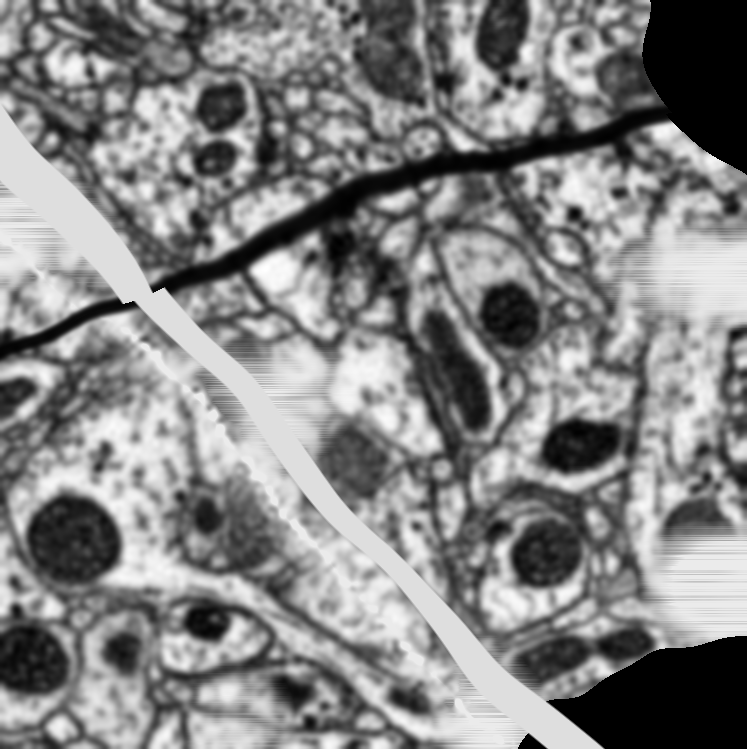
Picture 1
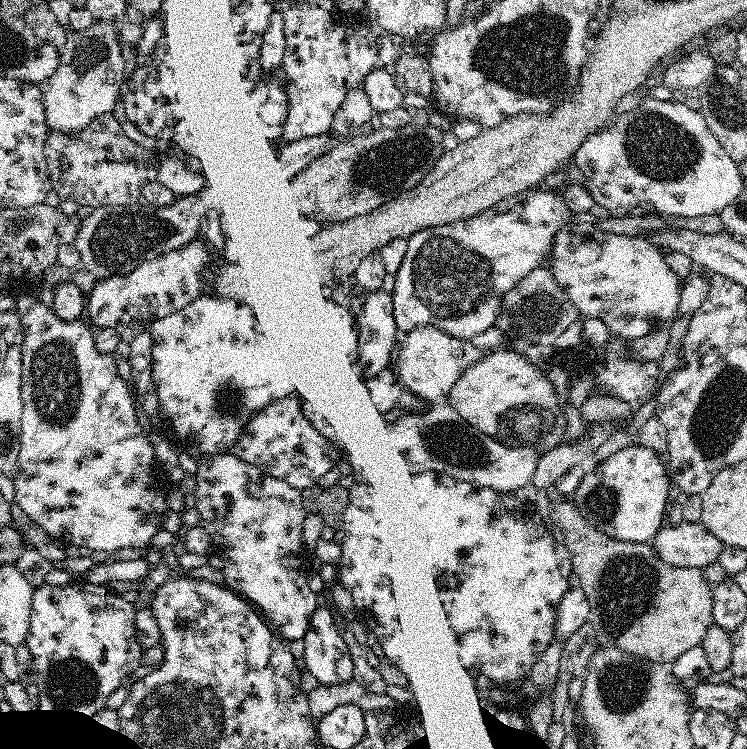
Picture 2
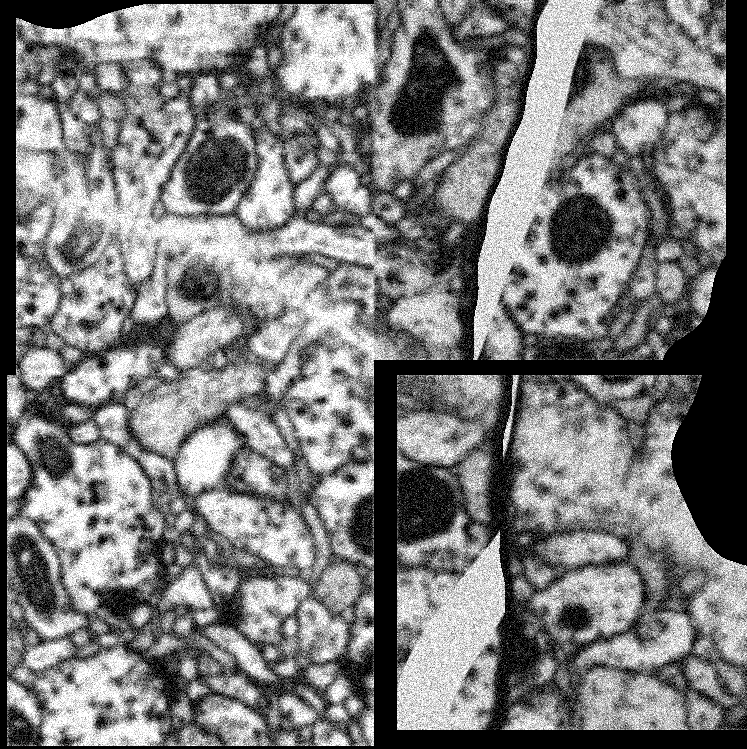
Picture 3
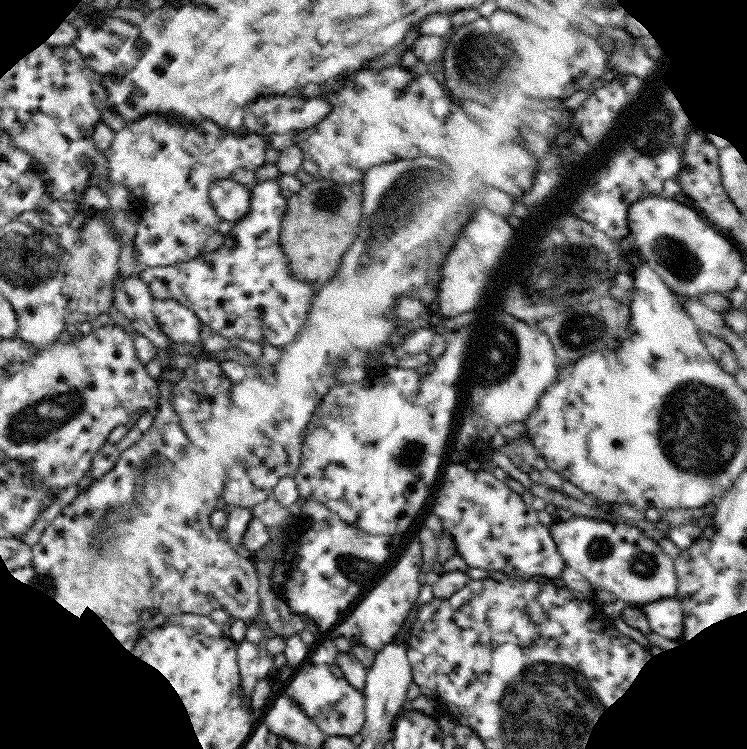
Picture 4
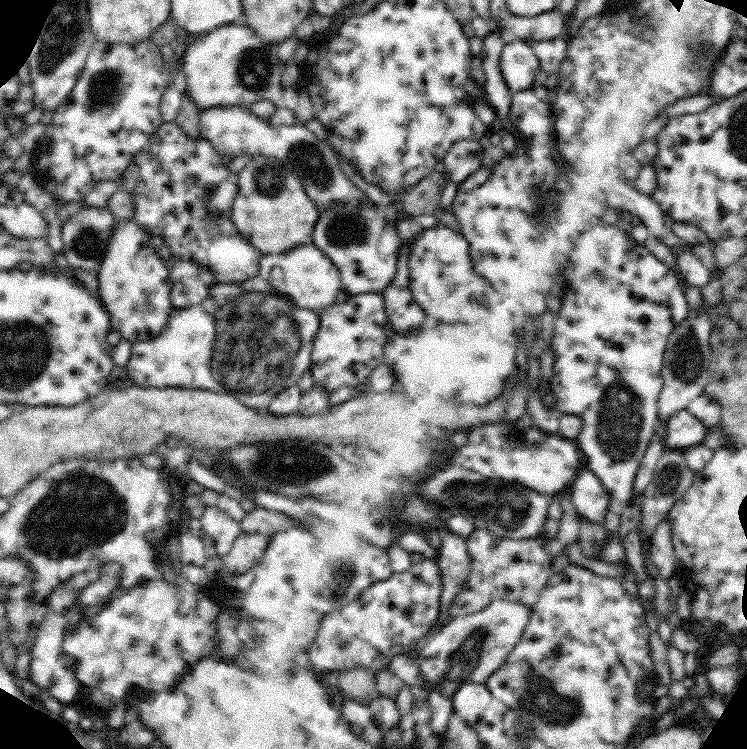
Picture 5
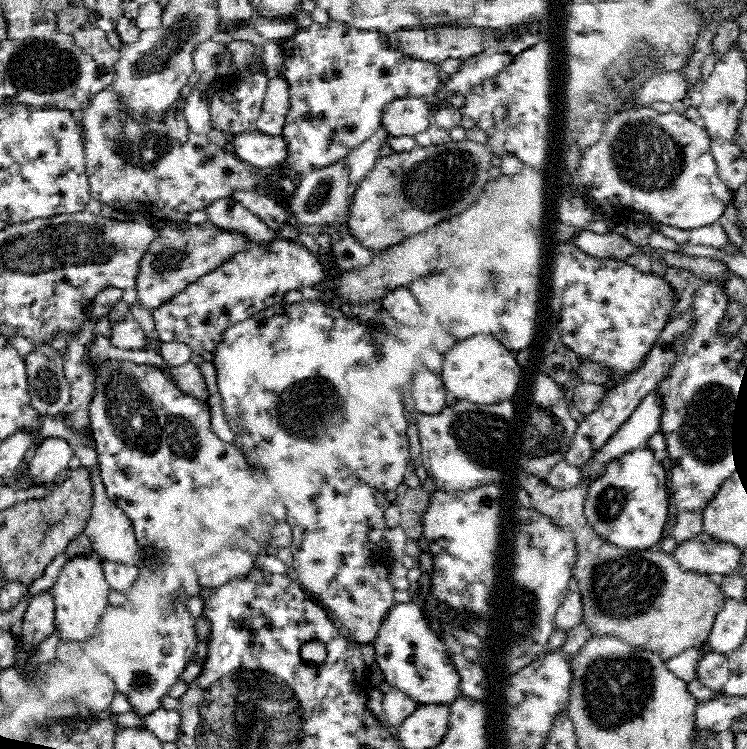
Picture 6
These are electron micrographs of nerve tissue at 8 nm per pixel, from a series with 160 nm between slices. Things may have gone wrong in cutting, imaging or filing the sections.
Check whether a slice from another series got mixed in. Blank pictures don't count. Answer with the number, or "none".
none

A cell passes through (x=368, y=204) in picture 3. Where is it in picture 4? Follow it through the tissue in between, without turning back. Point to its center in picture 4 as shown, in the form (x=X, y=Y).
(x=231, y=199)

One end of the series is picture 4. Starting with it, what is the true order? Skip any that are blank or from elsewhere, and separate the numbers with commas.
4, 1, 6, 2, 5, 3

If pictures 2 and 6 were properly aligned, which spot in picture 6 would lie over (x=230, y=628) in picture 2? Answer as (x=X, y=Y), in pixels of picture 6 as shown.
(x=298, y=632)

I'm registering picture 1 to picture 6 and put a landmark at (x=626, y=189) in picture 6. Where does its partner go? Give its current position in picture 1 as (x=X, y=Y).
(x=512, y=545)

